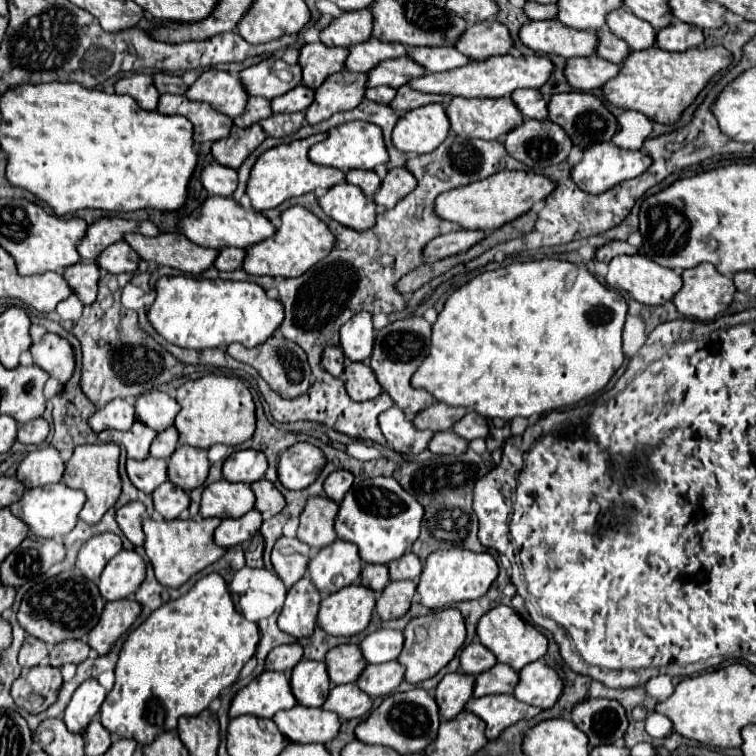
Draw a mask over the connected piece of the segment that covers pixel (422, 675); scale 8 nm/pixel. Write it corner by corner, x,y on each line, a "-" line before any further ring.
449,607
449,609
441,609
425,617
411,619
403,635
405,635
405,647
399,655
399,663
403,663
405,667
405,681
417,685
433,677
439,669
443,669
453,659
453,655
461,649
465,641
465,623
463,623
461,613

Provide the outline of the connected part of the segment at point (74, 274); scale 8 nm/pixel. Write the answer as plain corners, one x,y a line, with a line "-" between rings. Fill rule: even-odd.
77,263
73,267
67,267
63,273
83,305
91,305
97,299
97,283
101,277
99,271
101,269
95,263

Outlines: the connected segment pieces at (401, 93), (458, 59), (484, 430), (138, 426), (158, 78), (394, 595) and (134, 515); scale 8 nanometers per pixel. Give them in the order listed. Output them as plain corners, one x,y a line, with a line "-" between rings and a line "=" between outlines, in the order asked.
403,85
397,89
397,97
393,99
391,107
397,109
399,115
405,115
407,111
411,109
417,109
421,105
429,105
429,103
449,103
451,97
445,97
445,95
429,95
429,93
421,93
421,91
415,91
413,87
409,85
=
417,47
411,51
411,57
419,65
423,65
429,73
449,71
449,69
457,69
471,63
455,47
=
467,411
467,415
461,421
457,421
457,425
453,427
453,431
459,437
467,439
467,441
477,439
477,437
483,437
485,439
489,435
489,425
487,425
487,419
485,417
477,415
475,411
=
135,421
129,431
109,431
109,441
125,447
127,457
131,459
147,459
155,435
157,433
153,429
145,427
141,421
=
157,73
155,75
155,87
157,91
163,93
175,93
175,95
185,95
189,89
179,75
169,75
169,73
=
389,581
377,599
377,613
383,621
403,617
413,601
415,583
413,581
=
133,501
133,503
127,503
121,509
117,509
117,515
115,515
119,529
135,547
141,547
145,541
145,533
141,529
143,513
145,513
145,505
139,501

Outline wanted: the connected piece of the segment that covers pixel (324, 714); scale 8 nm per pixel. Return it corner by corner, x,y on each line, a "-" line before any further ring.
295,705
273,715
279,731
295,743
329,743
339,733
339,717
333,711

